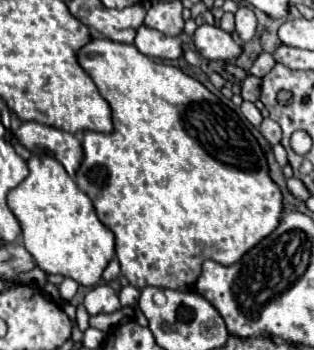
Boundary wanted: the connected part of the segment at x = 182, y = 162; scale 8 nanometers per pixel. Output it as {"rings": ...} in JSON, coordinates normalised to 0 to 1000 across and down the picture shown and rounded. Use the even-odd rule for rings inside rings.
{"rings":[[[296,111],[277,123],[258,151],[252,151],[252,180],[258,191],[290,214],[303,243],[315,249],[315,266],[347,289],[354,317],[360,317],[360,357],[366,374],[354,386],[334,380],[296,380],[277,374],[264,386],[264,437],[271,454],[245,489],[245,529],[258,546],[277,551],[277,563],[296,574],[296,591],[309,603],[315,631],[360,660],[366,671],[366,734],[385,757],[392,791],[436,826],[455,820],[513,820],[513,826],[564,826],[564,831],[602,831],[627,809],[640,786],[640,757],[653,740],[691,746],[717,763],[755,751],[793,711],[806,711],[831,683],[863,671],[895,631],[901,609],[901,557],[895,540],[876,529],[876,517],[857,506],[857,471],[844,454],[838,426],[825,420],[818,397],[806,380],[787,369],[787,357],[768,346],[768,334],[723,306],[697,277],[685,277],[653,243],[640,243],[627,226],[589,214],[570,191],[525,186],[525,180],[494,180],[468,157],[455,157],[436,134],[398,129],[398,123],[366,123],[366,117],[328,117],[328,111]]]}

